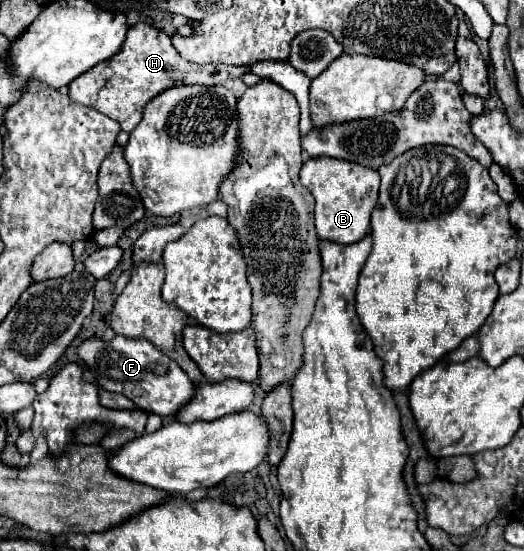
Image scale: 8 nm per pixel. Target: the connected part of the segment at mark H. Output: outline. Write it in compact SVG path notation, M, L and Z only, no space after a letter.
M135 24L129 28L125 44L121 46L121 52L113 56L113 60L105 60L105 64L97 64L97 68L91 68L85 72L85 76L79 76L69 84L69 98L77 104L91 106L99 110L101 114L107 114L109 118L117 120L125 132L131 132L139 122L143 114L143 106L155 98L159 92L181 84L221 84L229 76L239 78L241 74L249 72L245 66L225 66L225 64L193 64L179 56L179 52L171 44L171 36L161 32L159 28L151 24Z

